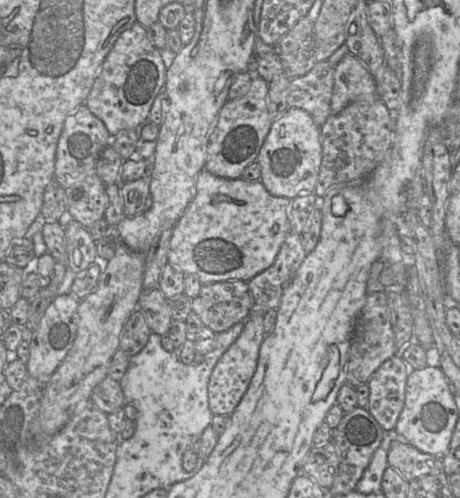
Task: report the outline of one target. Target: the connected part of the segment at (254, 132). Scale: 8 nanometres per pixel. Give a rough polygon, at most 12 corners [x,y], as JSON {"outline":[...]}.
{"outline":[[254,75],[208,136],[205,169],[239,179],[273,122],[268,84]]}

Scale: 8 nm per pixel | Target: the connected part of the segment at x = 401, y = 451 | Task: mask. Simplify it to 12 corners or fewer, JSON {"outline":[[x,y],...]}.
{"outline":[[395,438],[388,464],[407,481],[444,471],[443,458]]}

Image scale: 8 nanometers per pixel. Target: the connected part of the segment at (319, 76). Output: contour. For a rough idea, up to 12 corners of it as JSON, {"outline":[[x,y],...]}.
{"outline":[[316,61],[290,79],[288,106],[320,129],[331,115],[334,68]]}

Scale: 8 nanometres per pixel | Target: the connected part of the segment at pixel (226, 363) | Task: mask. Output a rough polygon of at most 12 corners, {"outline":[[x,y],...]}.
{"outline":[[250,314],[208,384],[213,415],[230,416],[248,389],[266,336]]}

